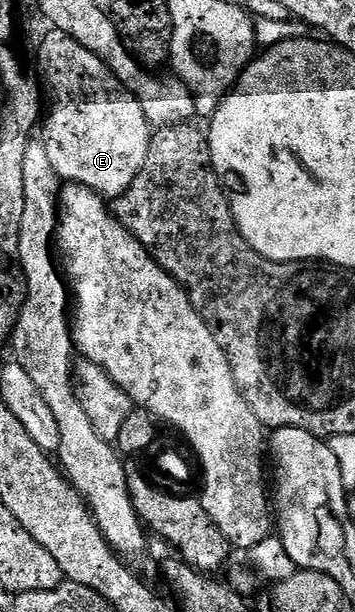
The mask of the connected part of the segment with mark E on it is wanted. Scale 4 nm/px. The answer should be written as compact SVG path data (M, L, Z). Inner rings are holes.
M54 28L48 29L43 43L37 46L37 62L41 67L42 77L51 85L51 111L46 111L45 121L41 126L41 141L45 152L49 152L49 161L64 183L84 186L95 194L102 194L104 199L119 198L131 190L137 172L145 164L153 127L147 121L141 104L129 91L123 89L113 76L109 67L93 52L89 52L77 40L65 32Z

